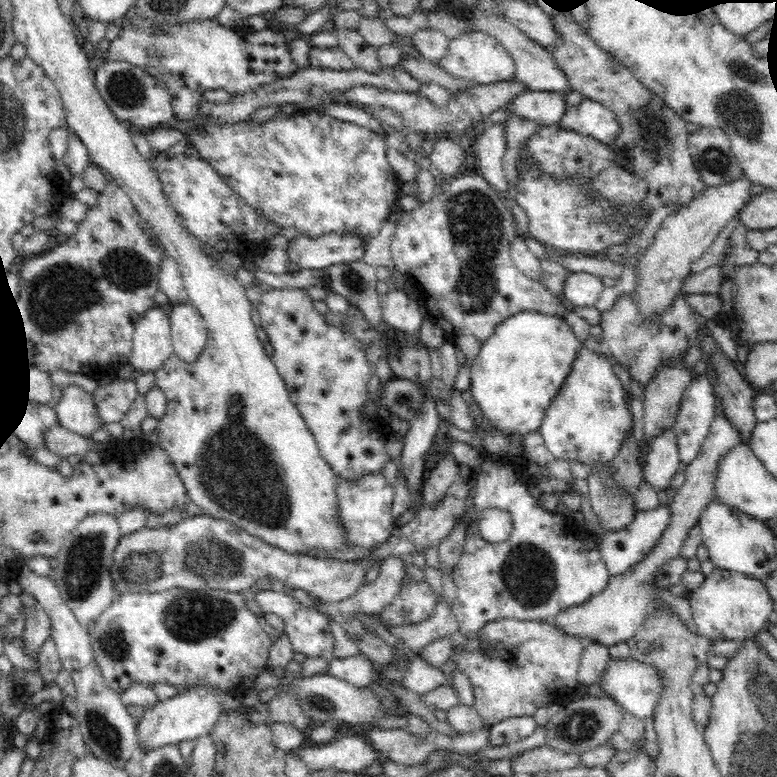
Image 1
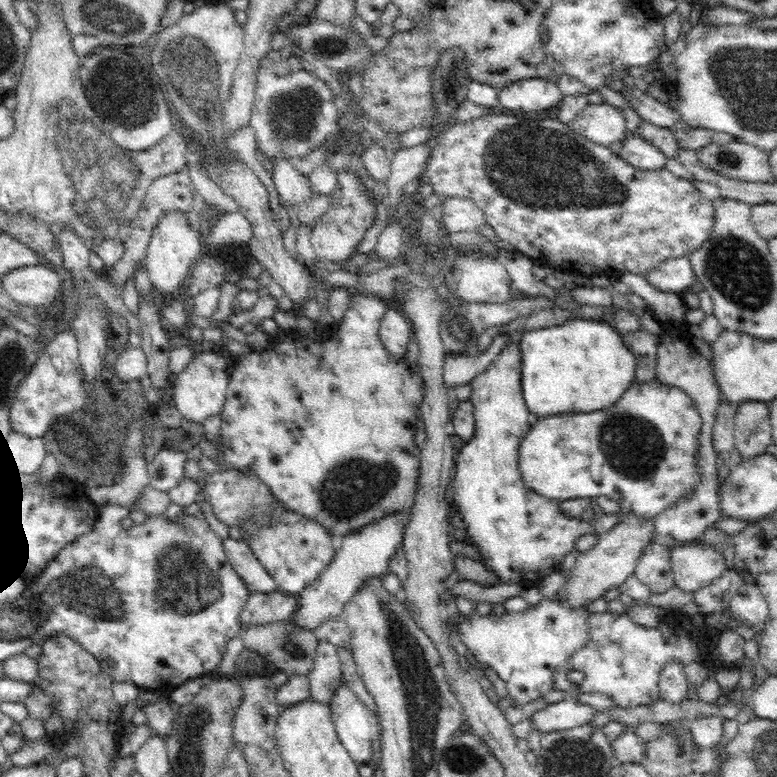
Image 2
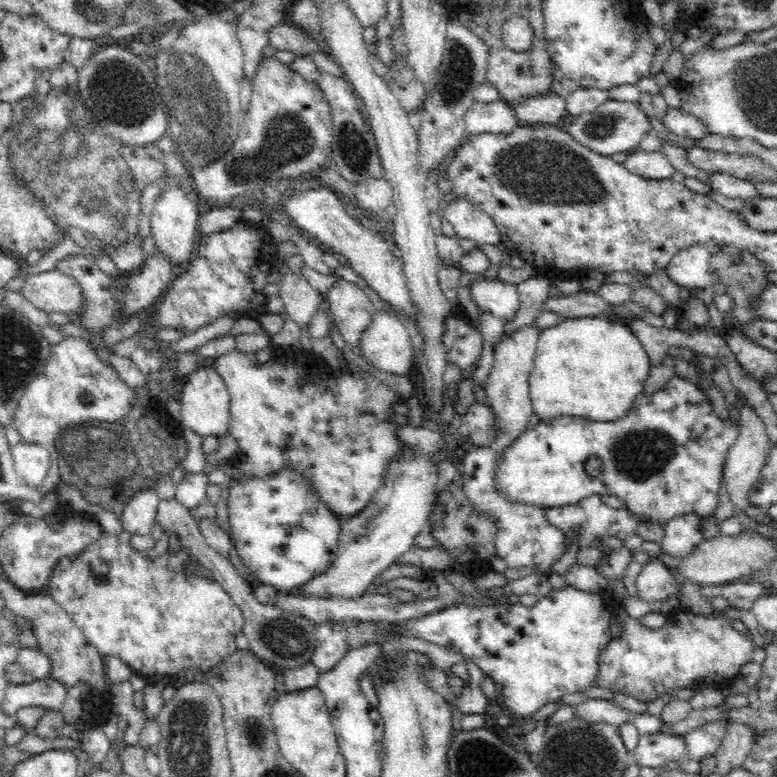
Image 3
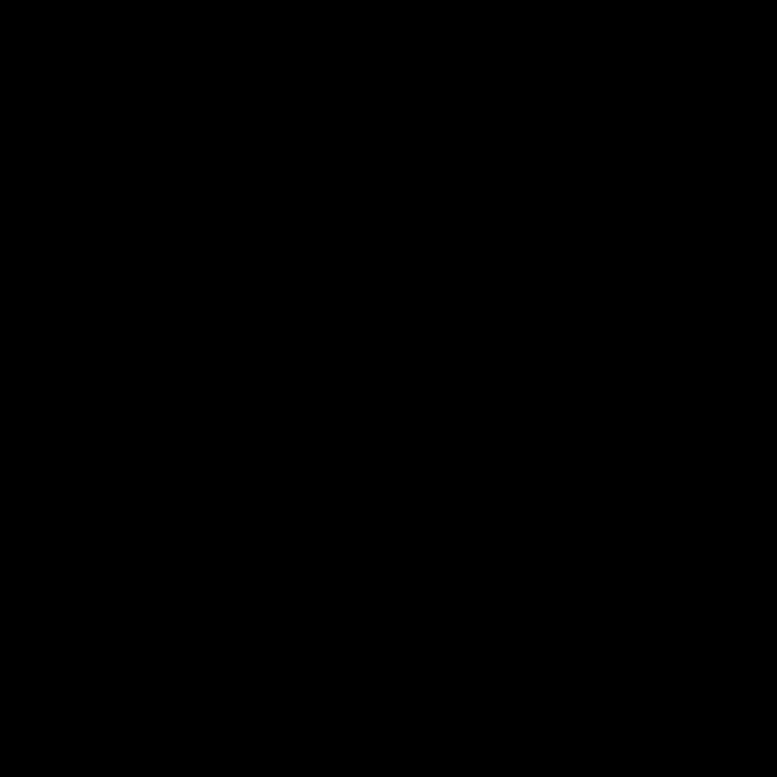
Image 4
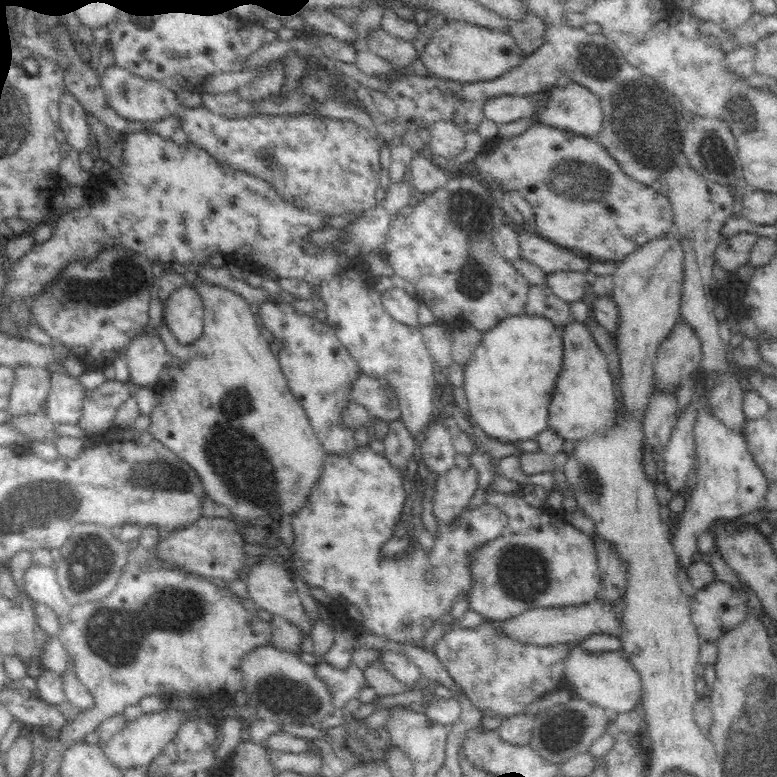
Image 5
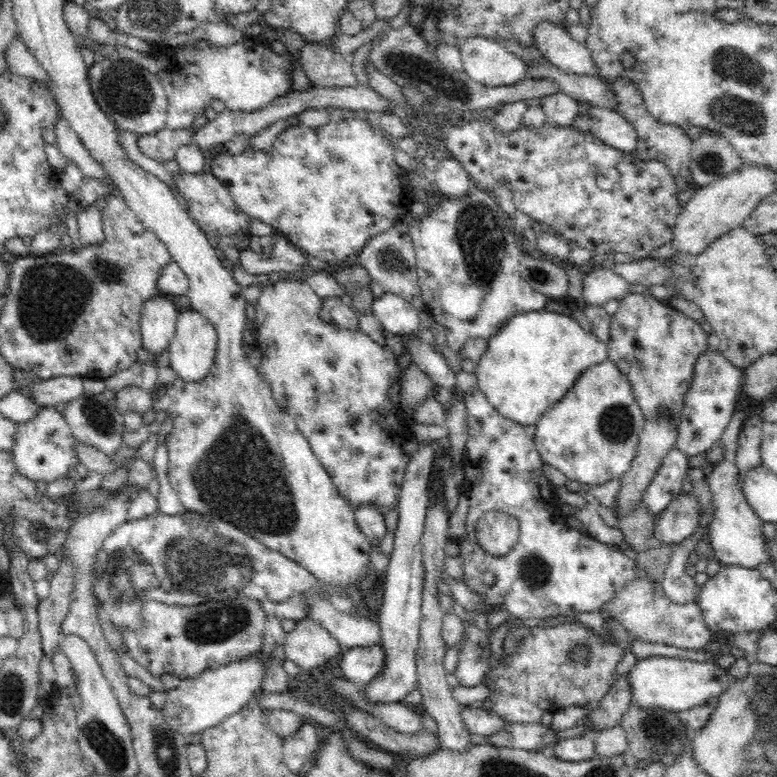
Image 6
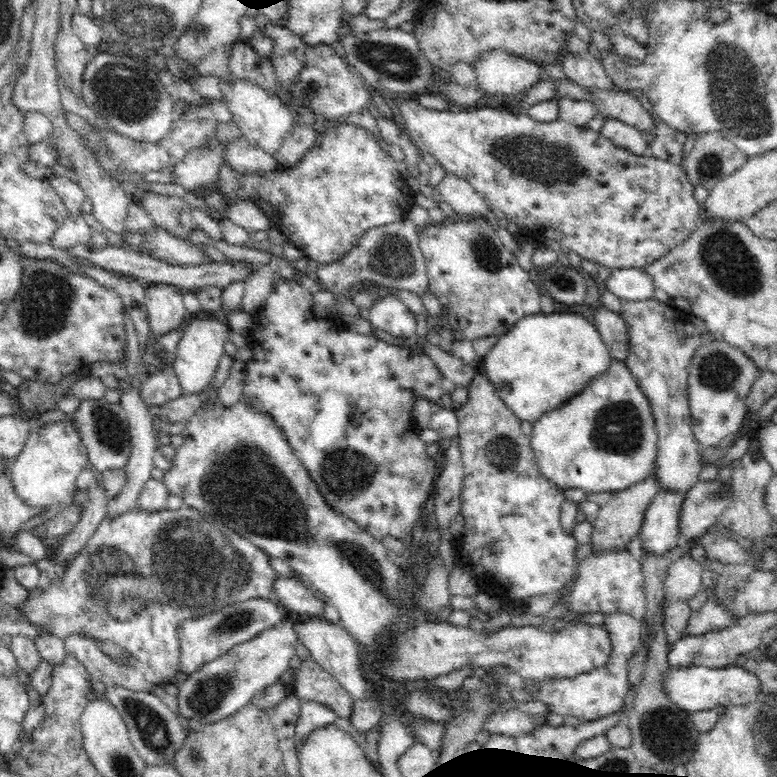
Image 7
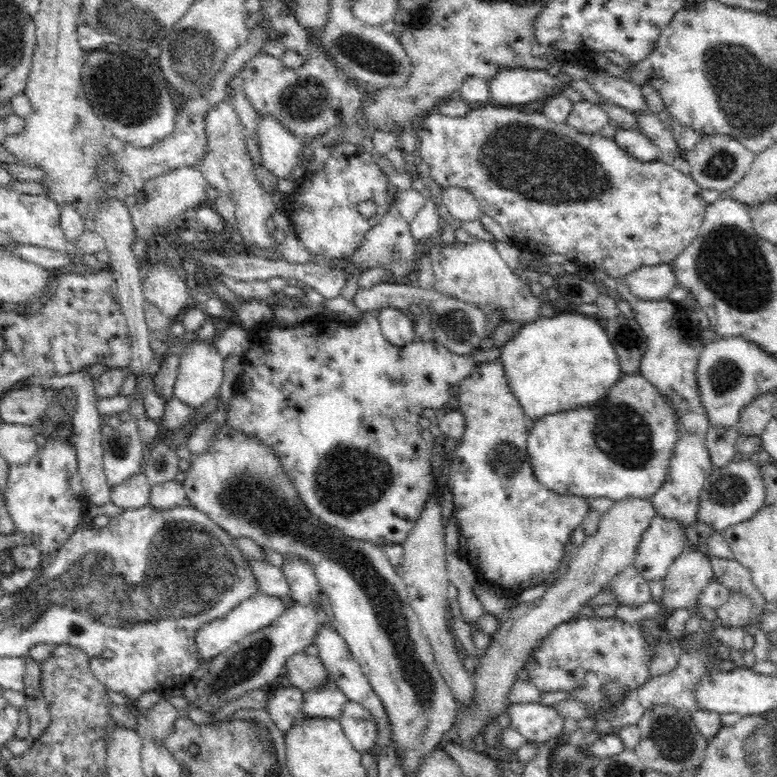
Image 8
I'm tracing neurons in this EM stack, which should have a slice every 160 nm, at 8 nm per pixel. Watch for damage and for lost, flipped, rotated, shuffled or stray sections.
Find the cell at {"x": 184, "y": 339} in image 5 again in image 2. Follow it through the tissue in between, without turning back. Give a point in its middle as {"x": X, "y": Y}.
{"x": 200, "y": 391}

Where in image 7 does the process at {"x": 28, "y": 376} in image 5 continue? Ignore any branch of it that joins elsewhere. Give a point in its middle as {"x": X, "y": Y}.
{"x": 45, "y": 475}

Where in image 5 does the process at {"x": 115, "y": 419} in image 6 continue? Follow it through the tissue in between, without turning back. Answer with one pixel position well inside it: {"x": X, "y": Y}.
{"x": 65, "y": 404}

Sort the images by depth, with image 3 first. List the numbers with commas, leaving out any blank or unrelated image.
3, 2, 8, 7, 6, 1, 5

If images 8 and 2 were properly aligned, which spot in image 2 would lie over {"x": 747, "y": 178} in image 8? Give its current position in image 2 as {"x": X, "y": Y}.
{"x": 747, "y": 178}

